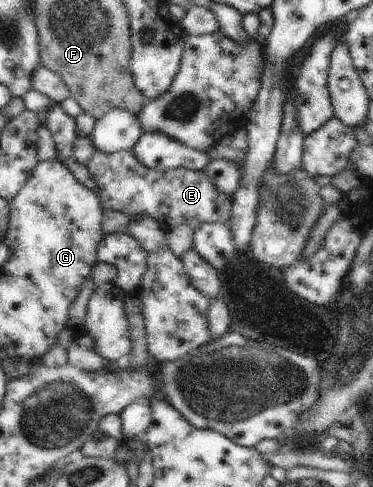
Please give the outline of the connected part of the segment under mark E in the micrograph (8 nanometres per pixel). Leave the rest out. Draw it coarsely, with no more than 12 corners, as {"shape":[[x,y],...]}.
{"shape":[[132,149],[87,167],[104,212],[166,230],[229,222],[232,198],[203,171],[163,173]]}

